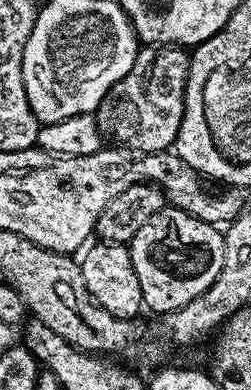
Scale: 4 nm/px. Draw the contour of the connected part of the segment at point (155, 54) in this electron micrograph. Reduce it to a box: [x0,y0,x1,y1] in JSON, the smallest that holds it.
[98,44,189,154]

